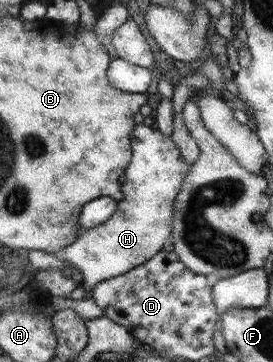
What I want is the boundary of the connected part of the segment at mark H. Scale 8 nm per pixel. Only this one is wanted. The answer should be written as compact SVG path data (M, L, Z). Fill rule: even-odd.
M137 118L129 134L131 158L124 169L121 199L117 201L114 213L100 225L82 230L70 245L56 253L60 261L66 261L82 274L80 283L86 298L90 297L98 281L122 275L148 261L162 249L166 239L171 239L174 198L189 171L176 143L156 127L152 128L148 121Z

